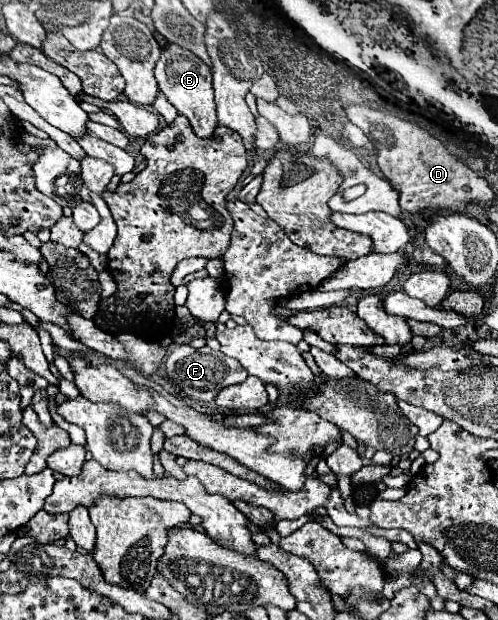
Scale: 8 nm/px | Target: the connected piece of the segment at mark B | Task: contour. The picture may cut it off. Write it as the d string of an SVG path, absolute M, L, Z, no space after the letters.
M170 44L162 50L160 60L156 62L156 80L160 92L168 98L168 102L178 110L178 114L186 116L194 128L194 134L200 138L208 138L214 134L218 126L216 108L214 108L214 90L212 90L212 72L210 68L192 52Z

